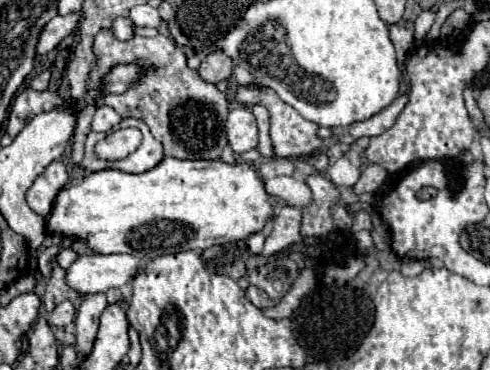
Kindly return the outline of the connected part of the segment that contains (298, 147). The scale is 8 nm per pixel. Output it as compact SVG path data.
M237 87L237 99L239 103L243 105L255 105L255 103L261 103L269 109L271 113L271 141L273 141L273 149L275 149L275 155L277 157L307 157L307 161L319 171L323 173L329 165L327 157L321 153L319 157L313 157L313 151L321 149L323 147L323 141L317 137L317 125L303 119L293 107L289 107L287 103L283 103L275 91L269 91L269 89L247 89L247 87Z

